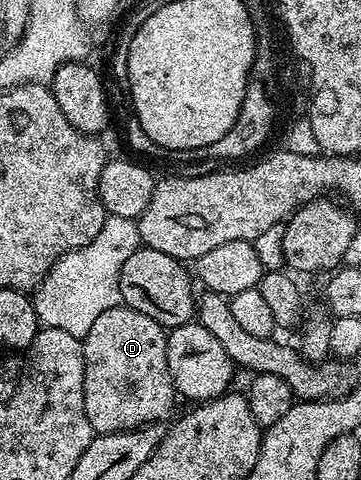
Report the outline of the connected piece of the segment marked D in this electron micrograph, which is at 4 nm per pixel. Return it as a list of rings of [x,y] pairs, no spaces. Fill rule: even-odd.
[[[125,305],[108,309],[96,317],[92,329],[88,329],[88,333],[82,339],[84,413],[88,413],[88,421],[94,432],[107,435],[147,427],[150,423],[161,424],[162,418],[173,409],[176,392],[168,369],[167,334],[167,328],[152,321],[152,317]]]

